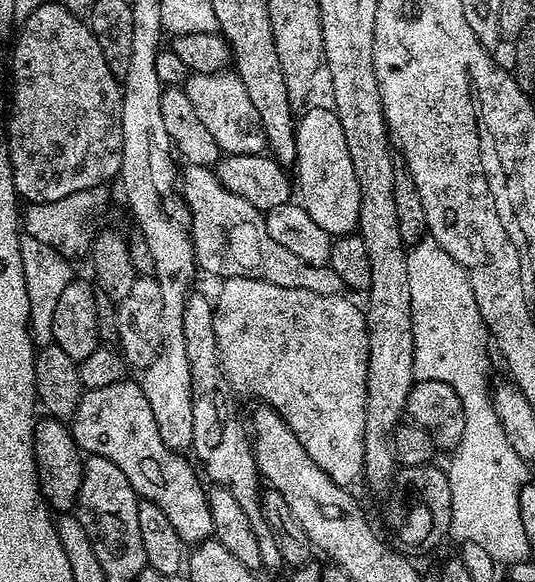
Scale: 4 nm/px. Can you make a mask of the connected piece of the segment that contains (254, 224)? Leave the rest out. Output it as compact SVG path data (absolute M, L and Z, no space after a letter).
M185 166L182 171L182 194L192 216L192 244L201 272L209 271L224 279L261 279L286 289L310 289L323 295L339 295L342 284L331 267L312 267L302 257L278 245L266 229L264 215L250 201L230 193L218 181L212 167Z

